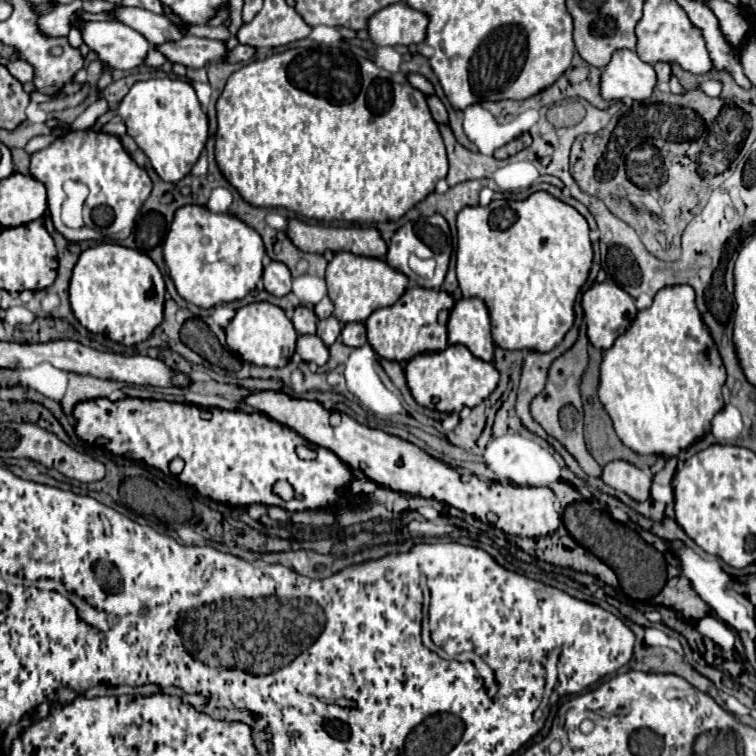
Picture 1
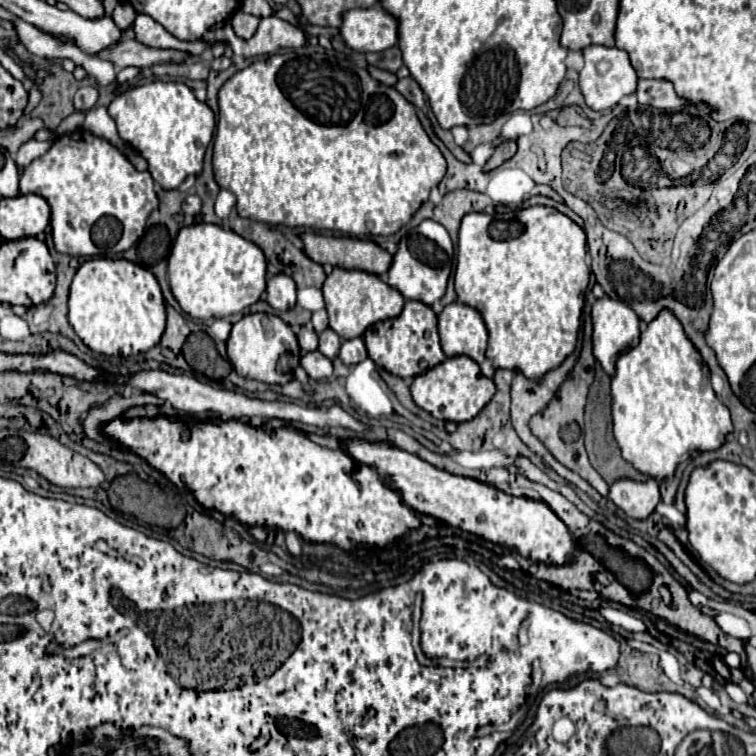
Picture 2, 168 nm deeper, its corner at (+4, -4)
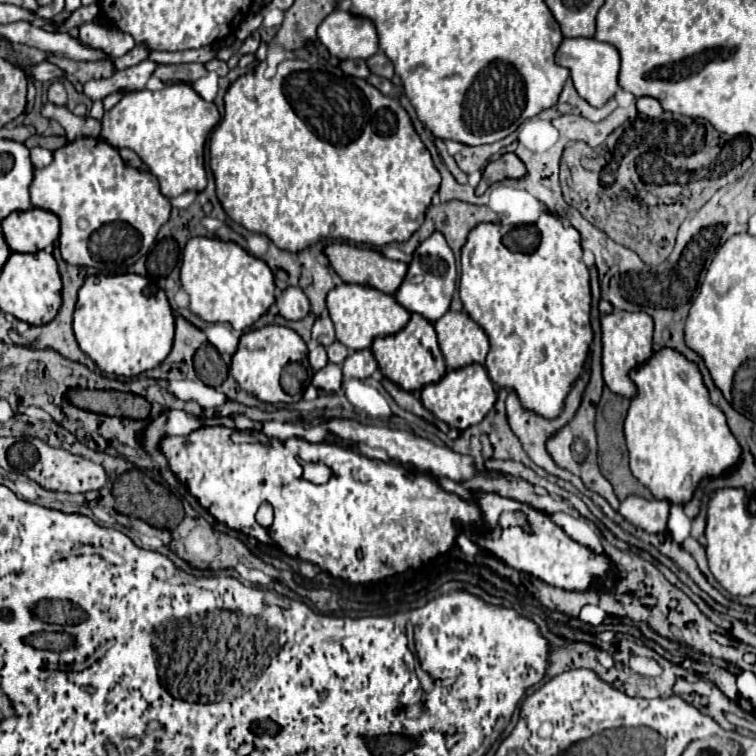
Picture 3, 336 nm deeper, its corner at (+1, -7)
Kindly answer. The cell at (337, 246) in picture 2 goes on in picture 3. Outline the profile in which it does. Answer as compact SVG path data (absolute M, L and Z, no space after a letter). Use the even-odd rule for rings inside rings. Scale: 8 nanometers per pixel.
M330 243L324 247L324 255L330 261L330 267L340 275L340 279L344 283L360 283L360 285L370 285L378 291L384 293L396 293L396 289L400 287L404 275L406 275L406 263L402 261L392 261L388 257L384 257L380 251L374 249L360 249L348 243Z

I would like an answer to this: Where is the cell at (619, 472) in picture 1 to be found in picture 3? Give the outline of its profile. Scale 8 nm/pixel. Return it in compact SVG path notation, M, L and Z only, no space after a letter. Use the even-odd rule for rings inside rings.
M628 495L620 503L618 511L624 519L628 519L638 529L644 529L648 533L662 533L662 531L666 531L668 509L670 509L670 505L664 499L648 501L638 495Z

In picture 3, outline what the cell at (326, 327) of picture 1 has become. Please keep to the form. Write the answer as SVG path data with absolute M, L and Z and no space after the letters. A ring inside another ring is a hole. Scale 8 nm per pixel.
M334 341L332 345L328 345L326 351L328 351L328 359L332 363L336 363L336 365L340 365L346 359L346 355L348 355L348 349L340 341Z

